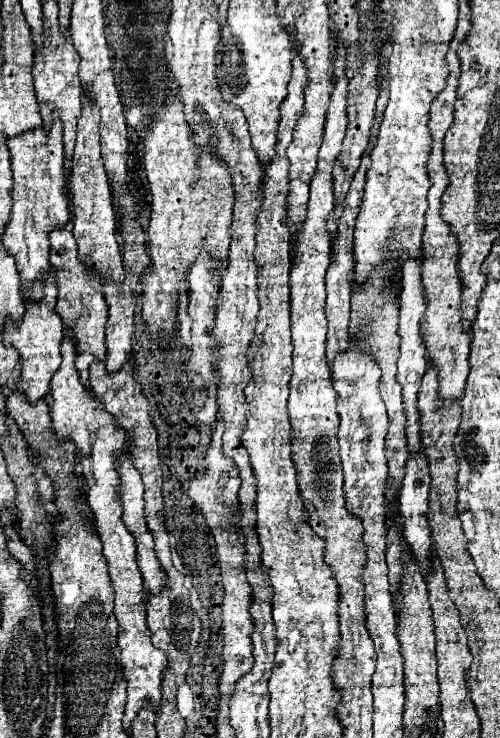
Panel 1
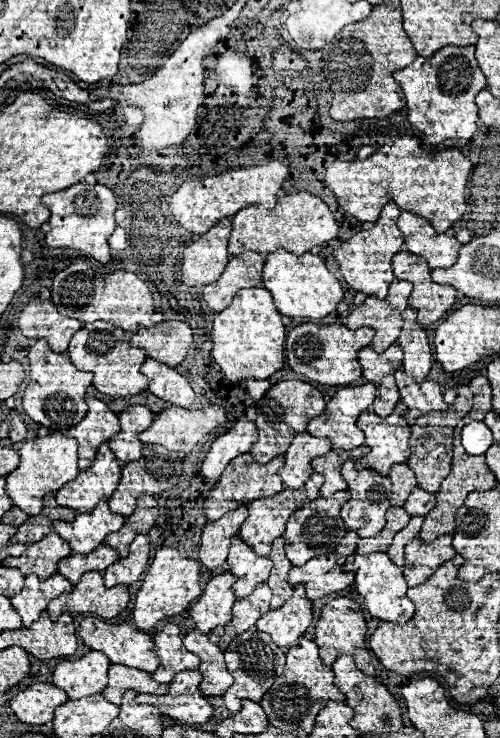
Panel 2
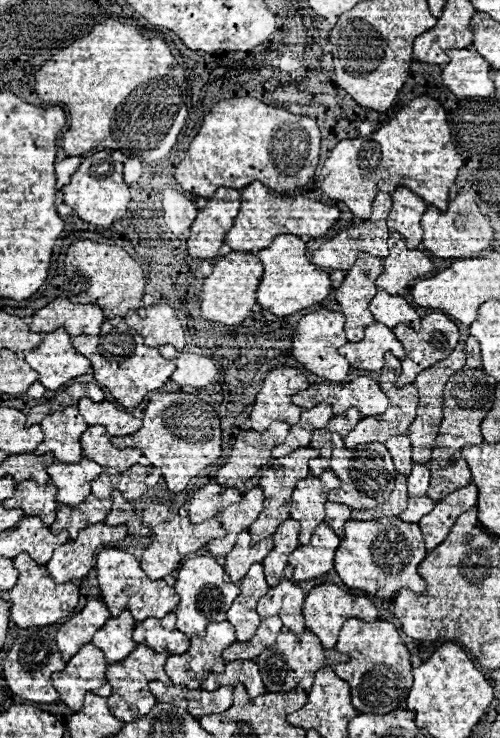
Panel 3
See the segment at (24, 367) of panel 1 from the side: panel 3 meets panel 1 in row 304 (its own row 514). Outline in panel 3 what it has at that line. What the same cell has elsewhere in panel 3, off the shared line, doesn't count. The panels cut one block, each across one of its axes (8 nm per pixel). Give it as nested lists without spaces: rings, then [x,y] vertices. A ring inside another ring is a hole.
[[[24,480],[16,486],[12,498],[2,502],[4,508],[20,508],[26,516],[40,516],[44,524],[52,524],[58,502],[56,502],[56,488],[52,484],[38,484],[32,480]]]

